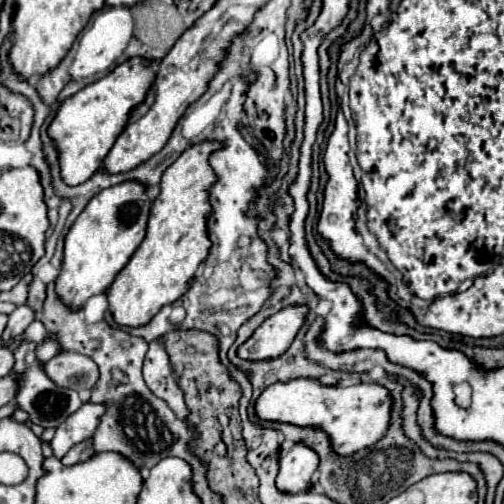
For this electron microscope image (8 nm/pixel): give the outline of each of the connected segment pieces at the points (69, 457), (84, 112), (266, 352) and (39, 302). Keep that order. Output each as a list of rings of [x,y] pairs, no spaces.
[[[80,441],[78,445],[74,445],[74,447],[62,457],[62,463],[64,463],[64,465],[74,465],[74,463],[78,463],[78,461],[84,457],[86,449],[88,449],[88,441]]]
[[[132,57],[110,71],[106,77],[86,85],[84,89],[62,101],[56,119],[48,127],[48,135],[56,141],[56,147],[60,151],[62,179],[68,185],[84,183],[100,169],[114,141],[124,131],[130,113],[146,99],[150,85],[154,85],[154,73],[156,71],[152,67],[152,61]]]
[[[290,305],[268,317],[254,335],[238,349],[242,359],[274,359],[282,355],[308,317],[306,305]]]
[[[34,277],[32,285],[30,285],[30,295],[28,295],[28,299],[30,299],[28,303],[30,303],[30,307],[32,307],[34,311],[42,309],[44,299],[46,299],[46,283],[42,283],[38,277]]]

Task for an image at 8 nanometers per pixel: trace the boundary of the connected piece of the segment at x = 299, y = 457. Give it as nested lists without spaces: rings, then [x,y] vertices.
[[[292,443],[288,453],[280,459],[280,471],[276,477],[278,489],[288,493],[306,489],[314,479],[318,461],[318,453],[314,453],[314,449],[310,449],[306,443]]]

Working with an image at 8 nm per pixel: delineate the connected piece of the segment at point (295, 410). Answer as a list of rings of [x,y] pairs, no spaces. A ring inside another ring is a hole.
[[[312,377],[278,381],[264,389],[256,401],[256,413],[266,421],[284,421],[294,425],[314,425],[330,435],[332,449],[338,455],[352,455],[378,443],[390,427],[392,395],[378,383],[360,383],[350,387],[322,385]]]

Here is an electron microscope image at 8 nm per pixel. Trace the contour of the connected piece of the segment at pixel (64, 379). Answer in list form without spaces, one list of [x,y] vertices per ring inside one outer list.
[[[60,353],[44,365],[46,375],[60,387],[90,391],[98,383],[98,365],[80,353]]]

